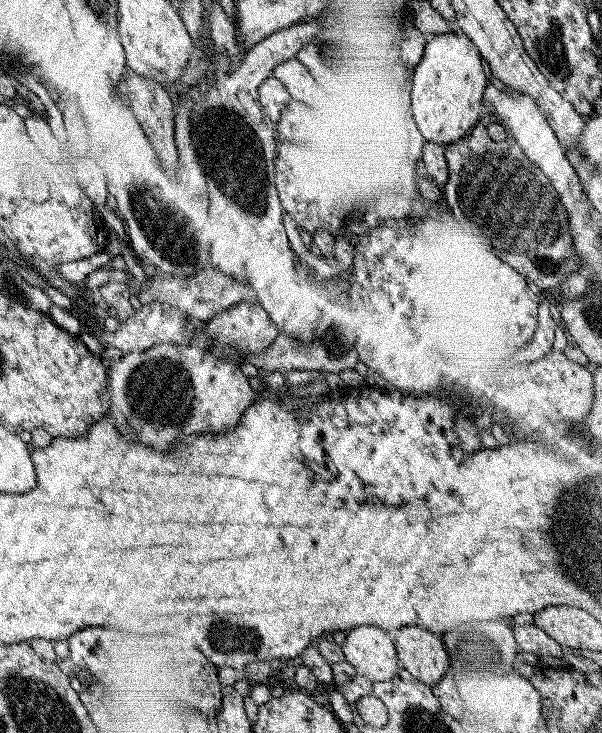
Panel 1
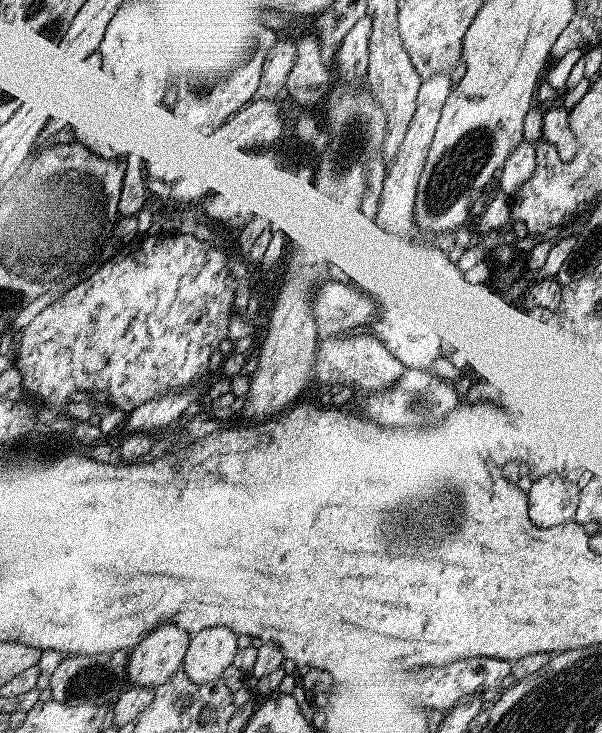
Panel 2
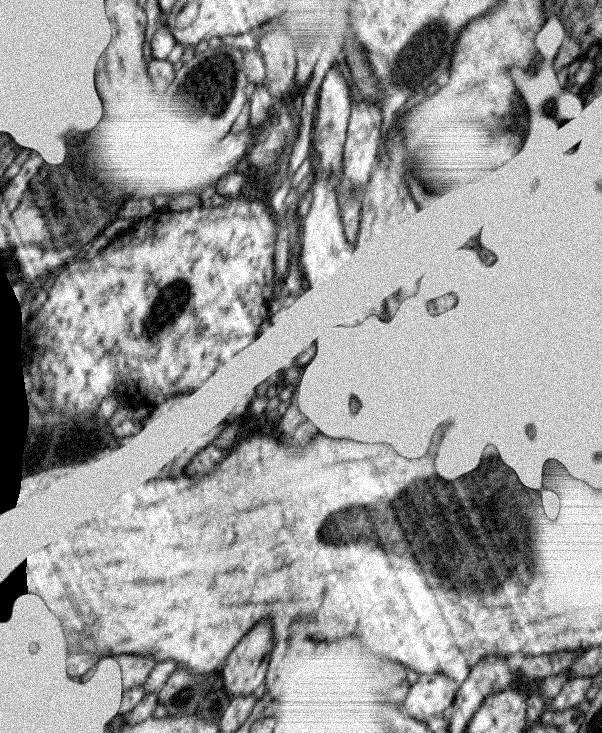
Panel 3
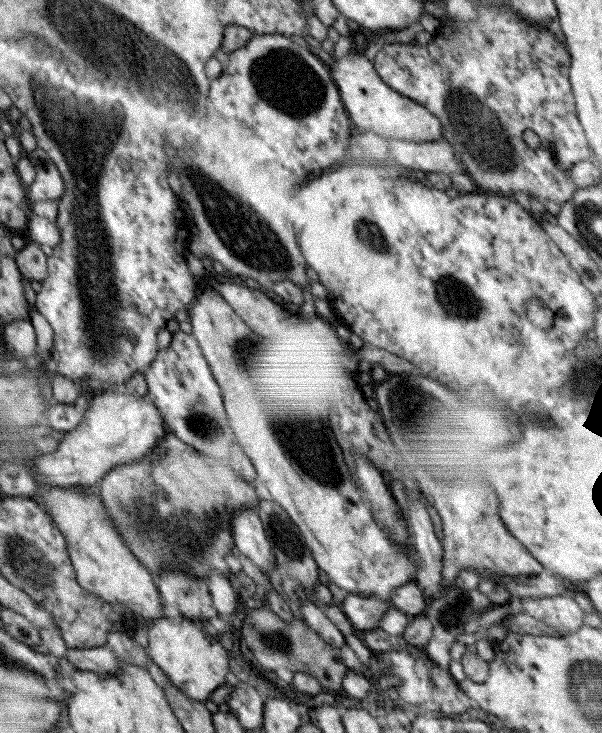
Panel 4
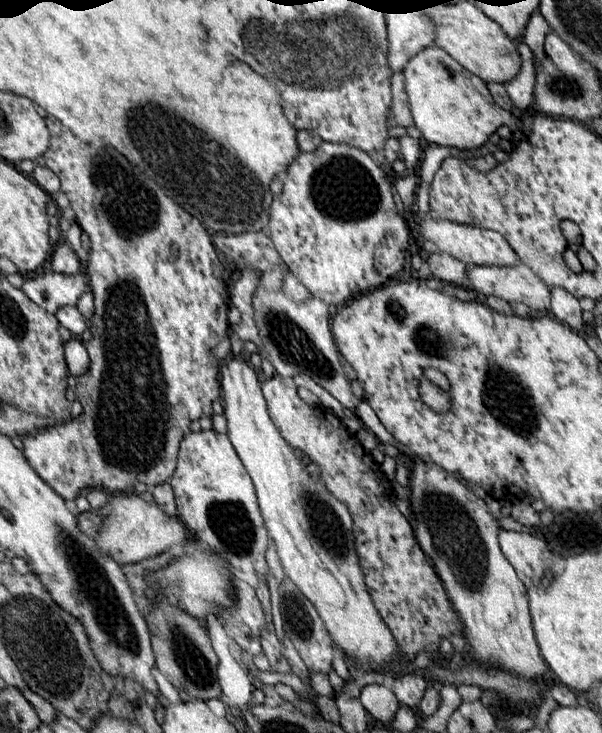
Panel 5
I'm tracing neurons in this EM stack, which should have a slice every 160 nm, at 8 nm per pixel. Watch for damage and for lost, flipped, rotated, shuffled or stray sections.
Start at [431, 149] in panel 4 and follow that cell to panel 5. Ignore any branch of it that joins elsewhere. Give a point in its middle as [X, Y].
[513, 284]

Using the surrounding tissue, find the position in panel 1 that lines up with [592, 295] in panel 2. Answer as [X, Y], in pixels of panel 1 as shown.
[21, 334]

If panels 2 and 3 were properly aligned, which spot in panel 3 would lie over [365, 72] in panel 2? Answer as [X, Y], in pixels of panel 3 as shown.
[342, 74]

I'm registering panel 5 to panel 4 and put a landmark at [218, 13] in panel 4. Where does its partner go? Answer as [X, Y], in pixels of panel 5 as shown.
[277, 114]

